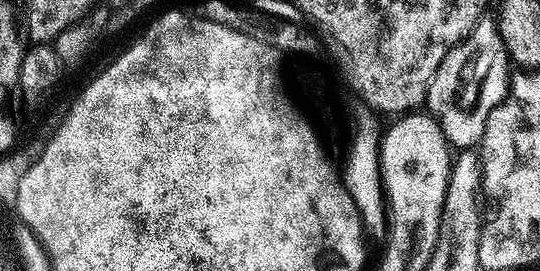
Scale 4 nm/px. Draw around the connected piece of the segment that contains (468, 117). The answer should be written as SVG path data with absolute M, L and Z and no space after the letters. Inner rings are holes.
M479 22L470 36L440 61L440 69L436 69L436 77L426 94L425 110L437 119L454 149L477 148L486 132L488 117L512 91L512 64L502 32L495 24L493 27L486 22Z

